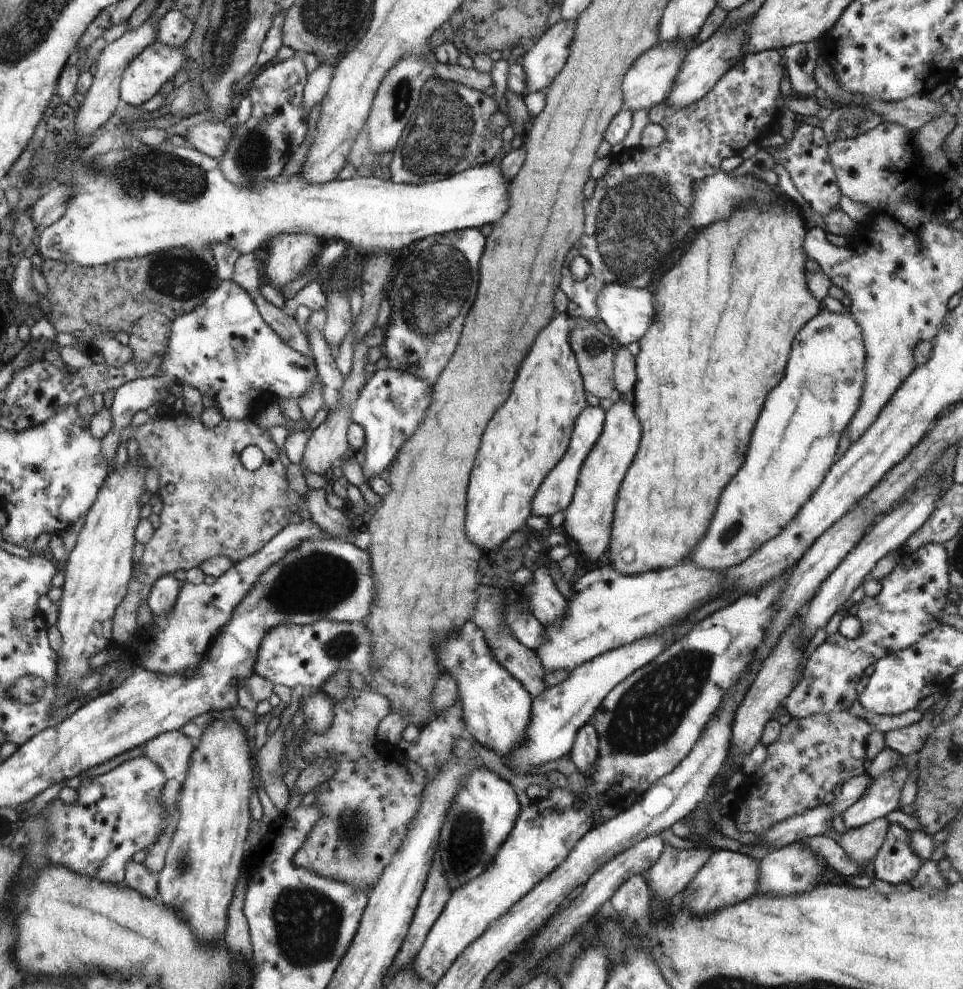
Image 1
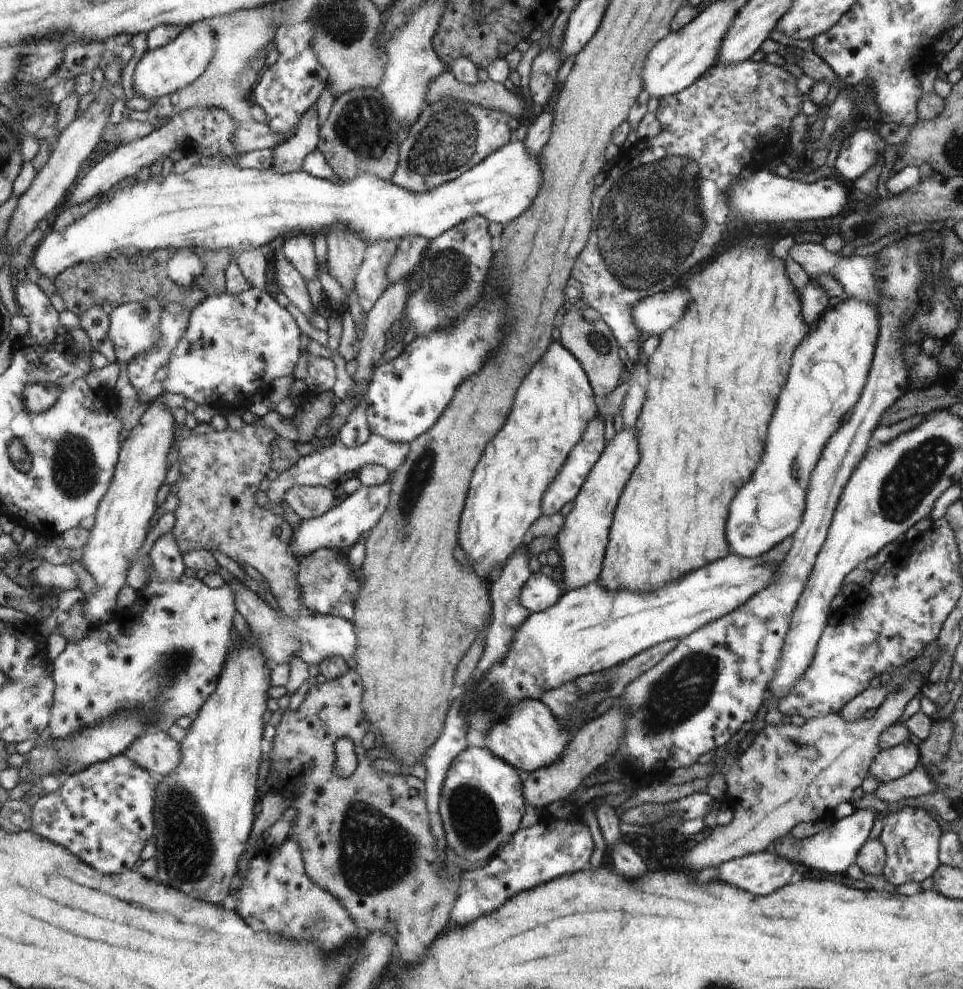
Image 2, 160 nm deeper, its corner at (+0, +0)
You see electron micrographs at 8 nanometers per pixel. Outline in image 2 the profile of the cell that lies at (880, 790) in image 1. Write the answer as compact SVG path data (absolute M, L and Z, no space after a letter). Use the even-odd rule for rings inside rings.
M855 809L850 816L834 820L833 824L826 829L804 839L796 839L788 834L774 841L769 850L790 861L800 862L808 868L818 868L818 870L840 874L840 872L846 872L847 868L854 864L859 848L862 848L862 845L869 839L868 836L870 836L877 814L878 812L871 809Z

